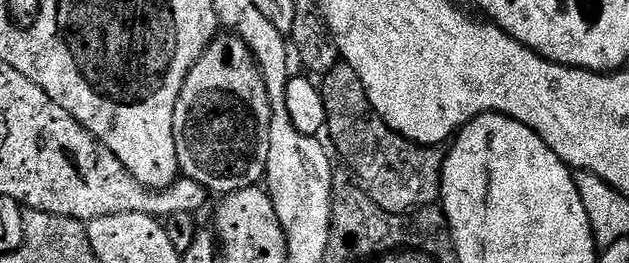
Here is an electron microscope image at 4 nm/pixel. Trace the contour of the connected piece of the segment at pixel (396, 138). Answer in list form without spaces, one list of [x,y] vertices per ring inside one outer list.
[[[337,61],[336,66],[326,71],[319,79],[318,87],[322,100],[325,102],[326,134],[332,137],[332,142],[336,145],[341,160],[353,170],[351,173],[359,189],[366,191],[370,200],[378,204],[378,208],[391,214],[406,214],[433,205],[439,199],[440,174],[444,171],[445,155],[439,154],[441,151],[437,147],[420,146],[417,142],[403,138],[401,134],[388,127],[374,112],[362,88],[362,80],[358,80],[358,72],[354,72],[354,68],[350,68],[348,62]]]

